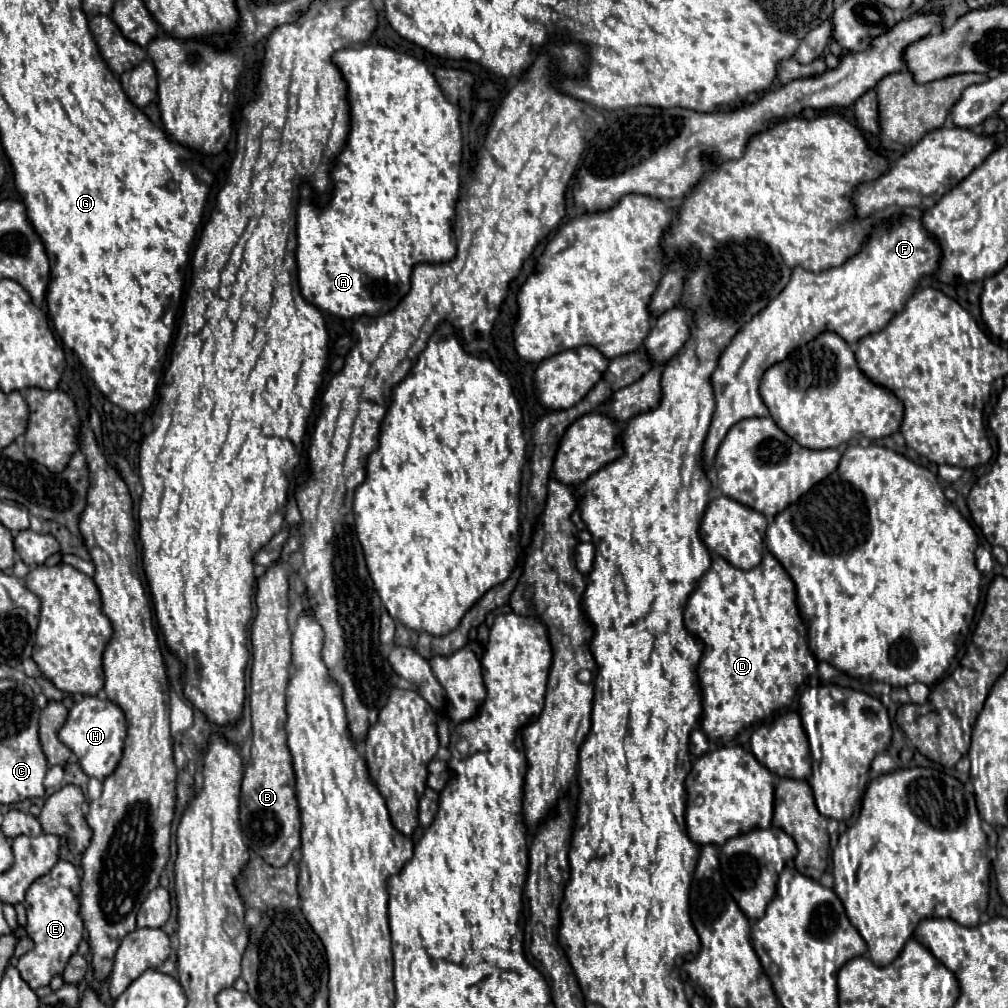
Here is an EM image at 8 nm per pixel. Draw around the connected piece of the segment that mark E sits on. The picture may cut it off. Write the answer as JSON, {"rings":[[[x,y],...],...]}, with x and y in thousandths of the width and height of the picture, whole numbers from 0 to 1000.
{"rings":[[[60,853],[48,867],[38,871],[30,883],[26,885],[26,905],[28,905],[28,919],[26,925],[34,933],[34,940],[20,948],[18,962],[26,976],[36,982],[46,978],[52,968],[60,966],[69,952],[69,948],[77,942],[77,935],[83,927],[83,917],[77,907],[79,903],[79,869],[73,857]]]}

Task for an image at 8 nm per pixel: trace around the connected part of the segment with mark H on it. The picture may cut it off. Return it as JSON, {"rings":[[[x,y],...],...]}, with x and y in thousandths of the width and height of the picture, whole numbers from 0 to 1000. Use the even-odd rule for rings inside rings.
{"rings":[[[85,690],[81,696],[73,698],[65,718],[58,726],[58,732],[62,732],[62,738],[67,740],[77,750],[77,758],[85,770],[103,776],[103,772],[107,772],[115,764],[121,752],[123,734],[125,734],[123,706],[109,694]]]}

